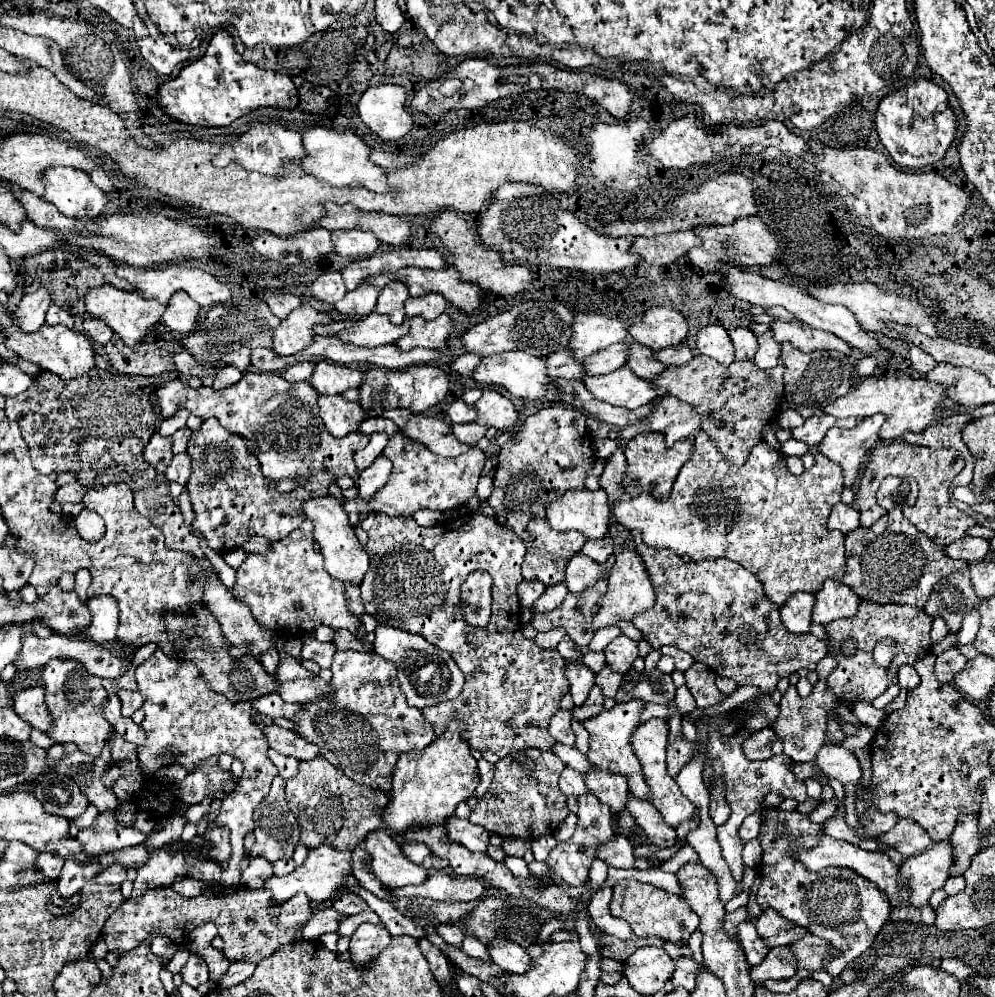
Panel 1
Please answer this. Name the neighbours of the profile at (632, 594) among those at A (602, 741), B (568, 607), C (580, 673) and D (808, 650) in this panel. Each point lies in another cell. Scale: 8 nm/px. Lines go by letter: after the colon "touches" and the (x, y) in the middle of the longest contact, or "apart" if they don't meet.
A: apart
B: touches (596, 603)
C: apart
D: touches (650, 582)

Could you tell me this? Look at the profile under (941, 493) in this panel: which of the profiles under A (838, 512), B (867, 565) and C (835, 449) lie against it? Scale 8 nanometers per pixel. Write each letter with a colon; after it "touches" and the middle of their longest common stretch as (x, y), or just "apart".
A: touches (858, 516)
B: touches (921, 531)
C: touches (868, 456)

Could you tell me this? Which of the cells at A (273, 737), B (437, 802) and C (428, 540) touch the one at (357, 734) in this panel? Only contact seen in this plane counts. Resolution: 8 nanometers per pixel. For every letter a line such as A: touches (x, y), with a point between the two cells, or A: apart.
A: touches (307, 740)
B: touches (399, 758)
C: touches (429, 722)

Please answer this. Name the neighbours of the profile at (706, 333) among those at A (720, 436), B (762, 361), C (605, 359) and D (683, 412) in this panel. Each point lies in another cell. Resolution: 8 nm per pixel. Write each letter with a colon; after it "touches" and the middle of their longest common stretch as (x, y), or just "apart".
A: touches (715, 359)
B: apart
C: apart
D: apart

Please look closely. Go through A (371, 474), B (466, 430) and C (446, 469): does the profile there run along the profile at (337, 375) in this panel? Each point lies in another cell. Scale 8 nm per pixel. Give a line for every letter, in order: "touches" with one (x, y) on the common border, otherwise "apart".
A: apart
B: apart
C: apart

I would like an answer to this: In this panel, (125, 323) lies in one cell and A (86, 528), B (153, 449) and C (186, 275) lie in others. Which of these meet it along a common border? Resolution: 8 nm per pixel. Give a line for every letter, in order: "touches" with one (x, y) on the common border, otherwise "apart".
A: apart
B: apart
C: touches (149, 299)

